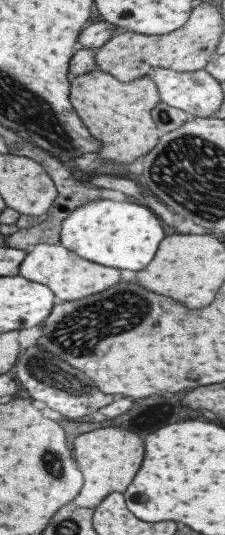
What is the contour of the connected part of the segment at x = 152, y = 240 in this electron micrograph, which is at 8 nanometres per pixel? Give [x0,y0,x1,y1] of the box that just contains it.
[59,199,165,270]

